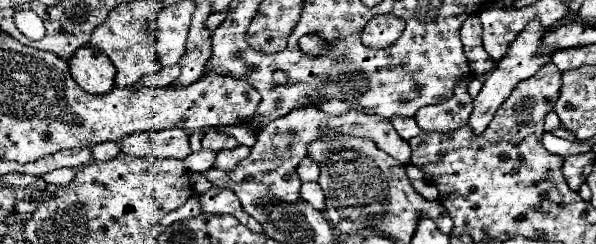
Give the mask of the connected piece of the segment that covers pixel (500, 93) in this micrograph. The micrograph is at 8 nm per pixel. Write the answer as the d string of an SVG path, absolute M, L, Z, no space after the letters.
M538 22L528 24L528 30L524 30L524 32L516 38L516 42L510 44L508 54L506 54L506 56L496 64L496 68L488 74L488 78L486 78L480 94L474 98L474 110L472 110L472 114L470 114L468 122L466 122L466 124L472 128L474 134L482 134L482 132L486 130L486 126L488 126L490 120L494 118L494 112L496 112L498 106L510 96L510 92L516 88L518 82L534 76L534 72L538 72L538 68L540 68L542 64L550 62L550 54L552 54L554 50L542 48L542 54L536 54L536 52L540 50L540 40L542 40L544 34L546 34L546 28L542 28Z

